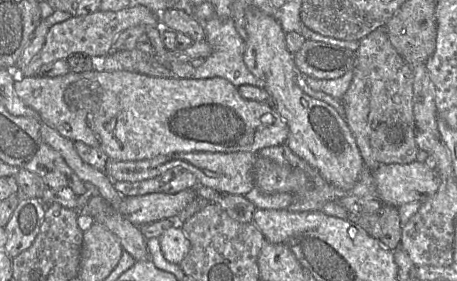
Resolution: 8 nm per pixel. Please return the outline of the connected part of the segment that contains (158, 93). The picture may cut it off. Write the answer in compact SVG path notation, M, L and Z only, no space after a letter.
M92 70L57 77L16 77L16 95L63 137L103 151L115 161L149 160L189 152L250 152L286 143L289 128L271 103L243 98L224 78L159 78Z

